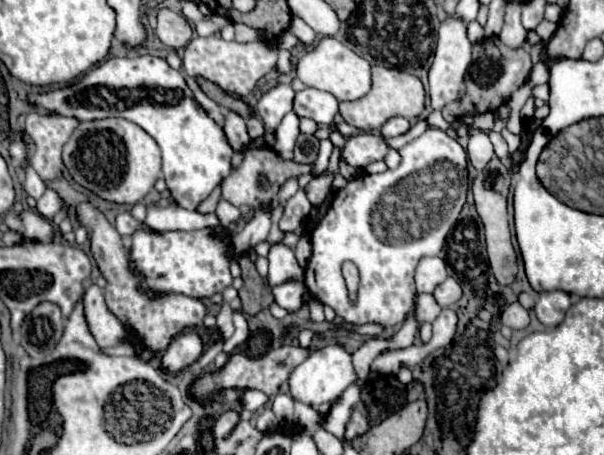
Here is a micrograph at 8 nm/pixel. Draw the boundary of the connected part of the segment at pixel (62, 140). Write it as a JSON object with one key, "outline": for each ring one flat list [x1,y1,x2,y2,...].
{"outline":[[36,111,26,117,26,131,36,143,32,155,32,167,44,181,56,181,62,177,64,161,62,147,78,129,80,121,76,117,60,115,38,115]]}

